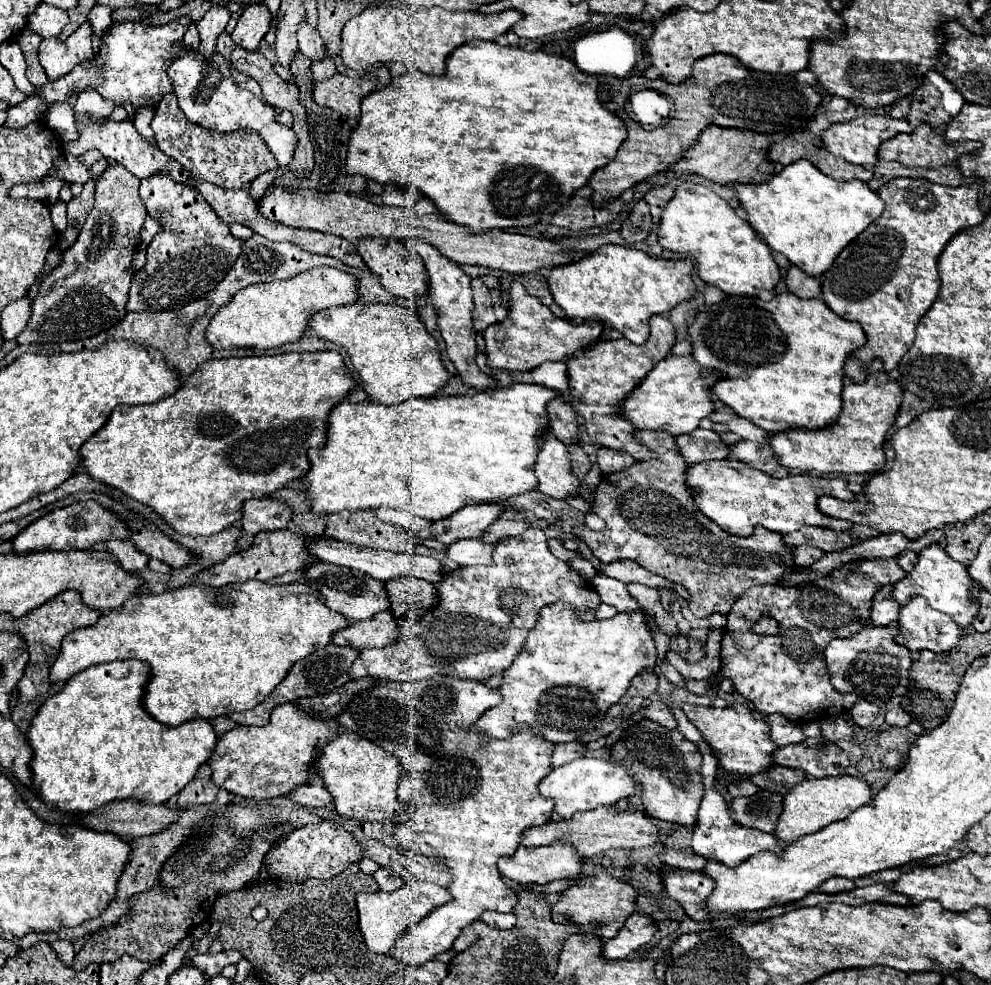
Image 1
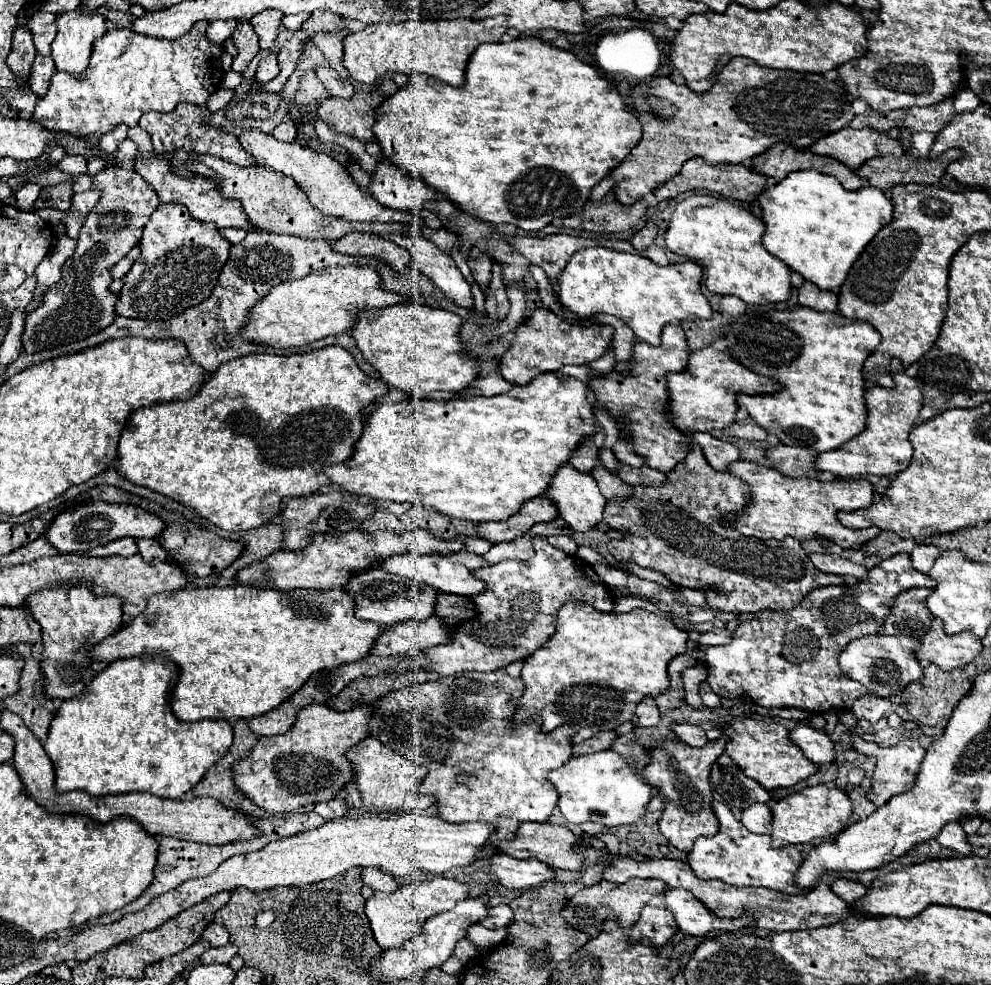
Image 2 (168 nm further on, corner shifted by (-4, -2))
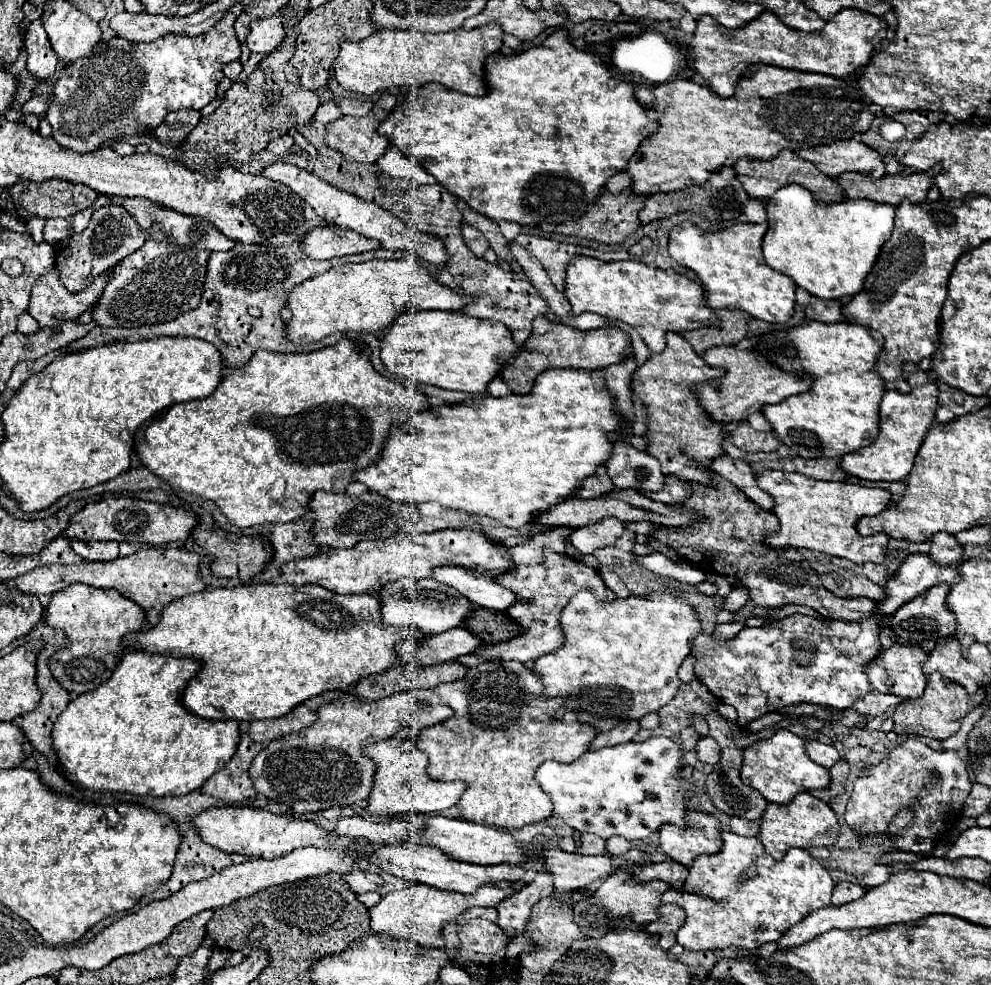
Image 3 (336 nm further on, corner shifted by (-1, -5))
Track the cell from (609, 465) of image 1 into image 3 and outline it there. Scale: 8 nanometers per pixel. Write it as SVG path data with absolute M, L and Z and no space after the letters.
M666 475L666 483L662 485L660 491L654 491L654 493L646 491L644 495L662 503L682 503L690 495L690 483L680 481L674 475Z

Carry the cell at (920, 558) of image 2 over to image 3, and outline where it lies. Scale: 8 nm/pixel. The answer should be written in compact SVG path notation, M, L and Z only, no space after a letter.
M936 533L932 537L932 547L930 547L930 559L936 565L956 565L962 559L962 547L950 533Z

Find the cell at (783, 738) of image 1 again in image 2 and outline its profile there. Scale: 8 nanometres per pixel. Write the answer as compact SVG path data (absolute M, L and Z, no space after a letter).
M797 724L795 730L791 730L791 740L803 750L803 754L811 762L815 764L835 762L835 744L823 730L815 730L815 728Z

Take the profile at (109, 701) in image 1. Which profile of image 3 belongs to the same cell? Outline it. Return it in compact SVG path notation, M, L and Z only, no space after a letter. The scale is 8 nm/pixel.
M128 651L122 655L122 661L118 663L116 671L112 673L112 677L102 683L96 691L78 695L74 701L70 701L68 709L56 719L56 725L52 729L52 751L58 757L60 767L66 773L66 779L78 787L84 789L92 789L92 791L114 791L114 793L132 793L132 795L152 795L152 797L176 797L176 795L186 795L190 791L200 789L206 779L210 775L214 775L216 771L220 771L236 753L238 747L238 739L240 739L240 729L236 721L208 721L208 719L200 719L192 713L188 713L182 703L180 703L180 695L182 689L186 687L186 683L196 675L196 671L200 669L200 663L194 659L176 659L176 657L166 657L166 655L150 655L150 653L142 653L142 651Z

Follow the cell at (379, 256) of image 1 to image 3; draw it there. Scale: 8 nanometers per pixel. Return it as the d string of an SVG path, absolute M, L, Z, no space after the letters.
M316 227L308 231L308 237L302 241L304 251L312 259L332 259L352 253L364 253L380 249L380 241L366 239L360 233L352 229L340 229L340 227Z

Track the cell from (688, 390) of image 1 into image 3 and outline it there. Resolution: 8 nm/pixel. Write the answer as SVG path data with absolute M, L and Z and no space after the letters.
M712 347L702 355L702 359L710 367L724 369L722 377L692 385L692 393L696 395L700 407L716 425L746 421L748 415L760 411L762 405L778 403L790 395L798 395L810 389L810 379L798 377L794 373L784 373L782 369L776 369L774 365L764 361L764 357L756 355L754 351L738 351L734 347Z

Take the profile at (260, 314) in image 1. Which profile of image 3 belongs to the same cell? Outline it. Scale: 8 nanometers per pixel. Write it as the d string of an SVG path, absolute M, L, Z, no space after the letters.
M416 259L402 261L368 261L368 263L344 263L330 271L316 275L296 285L286 299L286 307L292 319L286 321L286 339L294 345L314 343L332 333L370 331L378 333L388 329L400 311L420 309L448 309L458 311L468 303L468 297L460 297L448 287L430 277L426 267Z

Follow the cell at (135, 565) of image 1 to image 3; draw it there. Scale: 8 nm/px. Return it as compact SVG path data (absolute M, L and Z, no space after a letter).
M72 541L72 549L86 561L112 561L118 557L118 543L116 541Z

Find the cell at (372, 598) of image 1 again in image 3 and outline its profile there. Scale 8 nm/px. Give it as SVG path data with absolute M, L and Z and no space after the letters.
M432 579L388 581L378 591L378 599L380 599L380 617L384 625L418 627L424 635L442 633L444 629L460 627L464 617L468 615L468 609L476 609L466 597L460 597L456 589L448 589L446 585L440 585Z

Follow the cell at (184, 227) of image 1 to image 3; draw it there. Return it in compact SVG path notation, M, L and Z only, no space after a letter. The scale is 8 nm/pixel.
M156 239L146 241L114 269L112 283L106 285L92 319L104 327L142 327L164 323L166 317L172 319L196 309L204 293L208 257L210 251L168 245Z

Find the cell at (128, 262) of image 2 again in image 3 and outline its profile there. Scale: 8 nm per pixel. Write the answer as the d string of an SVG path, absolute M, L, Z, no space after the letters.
M54 264L48 273L40 275L40 277L36 279L36 283L34 283L34 287L32 287L32 295L30 295L28 313L40 323L40 327L46 327L46 325L54 327L54 325L58 325L60 321L66 321L66 319L78 319L88 307L92 307L92 305L98 301L100 293L104 291L104 285L106 285L106 281L110 279L112 273L114 273L114 269L108 269L106 273L98 275L98 277L94 279L94 285L90 285L88 289L84 289L84 291L72 295L72 293L68 293L68 291L64 289L64 285L60 285L60 277L58 277L60 271L58 271L58 267Z

